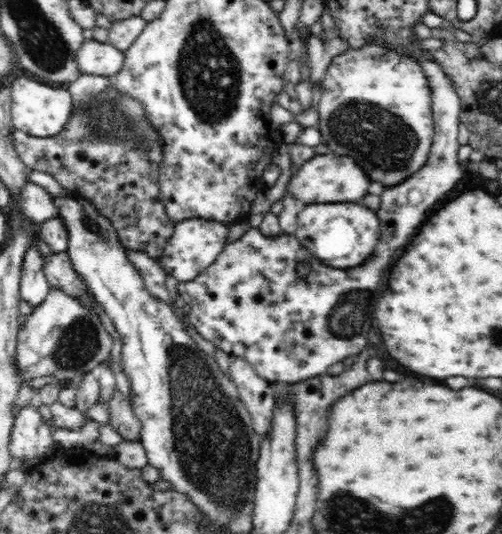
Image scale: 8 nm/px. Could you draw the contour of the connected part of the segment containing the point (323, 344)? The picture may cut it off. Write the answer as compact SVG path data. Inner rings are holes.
M425 59L421 65L432 92L431 109L435 135L429 157L417 173L413 173L399 185L386 188L380 195L380 206L375 212L381 220L381 237L373 253L361 265L349 269L335 269L318 261L317 257L310 257L310 250L302 245L293 233L279 233L278 237L269 238L263 237L258 227L251 226L239 240L227 244L203 273L191 281L179 281L176 285L178 295L191 305L188 319L197 332L225 353L243 358L253 366L259 377L270 384L280 381L299 383L315 375L324 375L331 365L342 362L351 355L357 356L369 345L375 299L379 299L379 283L385 269L391 265L393 255L401 247L405 247L425 223L423 219L427 219L427 215L435 209L433 203L439 203L463 175L457 158L462 99L451 78L441 71L435 61ZM309 258L312 259L309 273L306 277L299 277L299 261Z

